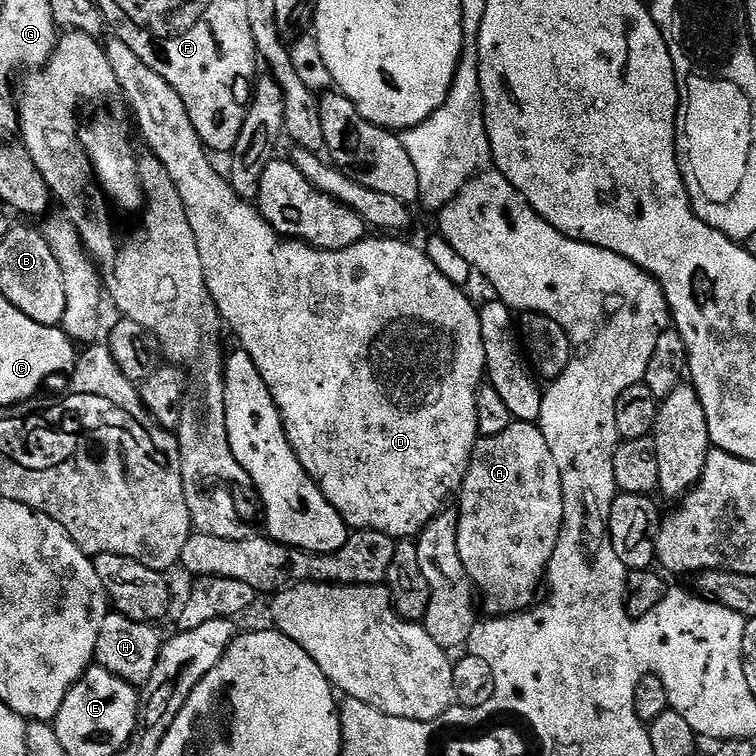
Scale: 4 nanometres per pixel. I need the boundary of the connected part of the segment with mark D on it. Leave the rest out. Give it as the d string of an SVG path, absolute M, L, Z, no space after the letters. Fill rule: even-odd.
M112 38L107 41L106 47L108 49L108 57L110 58L110 67L114 69L114 78L118 78L118 86L120 87L123 99L128 99L128 104L132 107L132 112L136 115L136 124L140 127L140 132L144 135L144 140L148 143L147 151L160 159L162 166L166 166L166 174L170 174L170 178L174 178L174 186L178 186L178 194L182 198L182 206L186 206L186 218L190 218L190 230L194 230L194 242L198 242L198 254L202 254L202 270L204 271L204 277L206 278L206 286L210 290L210 294L214 298L214 302L218 306L220 311L221 321L225 325L228 324L232 327L234 335L240 339L239 347L246 354L250 354L250 358L254 358L254 366L258 366L258 374L262 374L262 382L266 382L266 386L270 390L270 394L274 398L274 402L278 406L280 411L280 417L284 423L284 429L288 435L288 441L290 446L294 450L294 454L298 458L298 462L304 467L310 474L310 478L318 485L322 490L322 494L330 502L330 506L334 506L334 510L338 510L338 514L348 523L349 529L359 530L361 528L369 528L370 530L378 530L382 534L391 536L393 538L416 538L419 537L420 531L423 530L427 524L430 523L433 518L436 517L440 512L443 512L446 505L449 503L448 495L455 493L459 489L460 484L464 481L464 475L468 469L468 463L472 461L472 451L476 449L476 442L480 436L478 430L478 390L485 383L486 373L484 367L486 366L486 350L482 346L482 326L480 325L480 313L477 305L471 304L468 301L467 291L463 287L456 285L454 282L450 282L450 279L446 278L445 274L435 268L434 262L427 256L425 249L418 246L415 248L412 244L407 244L404 240L371 240L371 238L365 238L359 240L354 246L350 246L346 250L338 250L337 252L327 252L321 248L313 248L310 244L305 244L303 240L289 240L287 238L281 238L275 230L266 222L263 214L261 214L259 207L255 203L247 200L241 200L236 195L236 191L232 189L231 184L228 183L227 179L222 175L218 169L212 165L213 157L210 155L209 149L205 148L204 144L198 138L198 130L194 130L194 122L190 122L190 114L186 114L186 106L182 106L182 98L178 98L178 94L174 90L174 86L170 86L170 82L166 82L166 78L162 78L162 74L154 74L154 70L150 70L150 66L146 66L146 62L142 62L142 58L138 58L138 54L134 54L134 50L130 50L130 46L126 46L126 42ZM264 264L272 264L272 269L268 272L268 288L264 288ZM280 284L297 284L300 288L305 288L306 291L312 292L305 300L300 300L296 304L296 308L300 312L312 312L315 308L321 308L322 311L328 312L328 324L332 329L329 332L312 332L308 336L308 340L312 344L324 343L320 349L315 352L312 348L307 348L304 344L283 344L280 341Z

